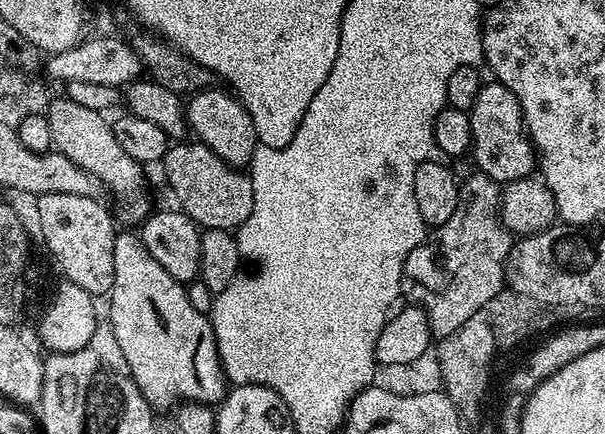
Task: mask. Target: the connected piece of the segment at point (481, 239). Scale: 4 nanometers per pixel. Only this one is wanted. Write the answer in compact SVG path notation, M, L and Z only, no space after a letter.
M474 174L460 182L457 209L453 209L453 217L449 217L449 221L445 221L445 225L438 227L437 233L432 234L426 242L415 247L403 265L404 276L408 280L412 279L411 295L415 298L412 300L427 314L432 336L435 337L456 333L465 325L465 321L481 308L481 305L486 304L505 289L503 266L506 265L511 252L513 236L499 222L501 187L488 175Z

